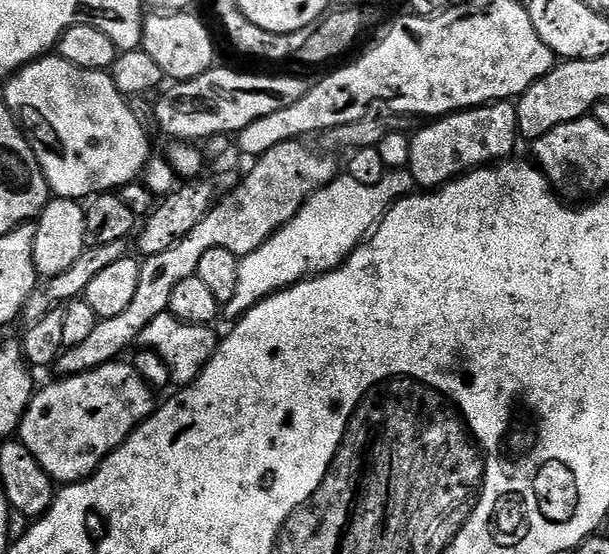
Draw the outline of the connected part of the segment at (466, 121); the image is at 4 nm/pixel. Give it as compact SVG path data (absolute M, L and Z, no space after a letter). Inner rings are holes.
M512 101L486 103L483 107L453 111L451 115L429 123L432 123L429 127L411 136L410 161L406 168L412 175L413 184L420 189L442 187L469 171L475 171L477 167L507 160L518 140L518 117L515 102Z

